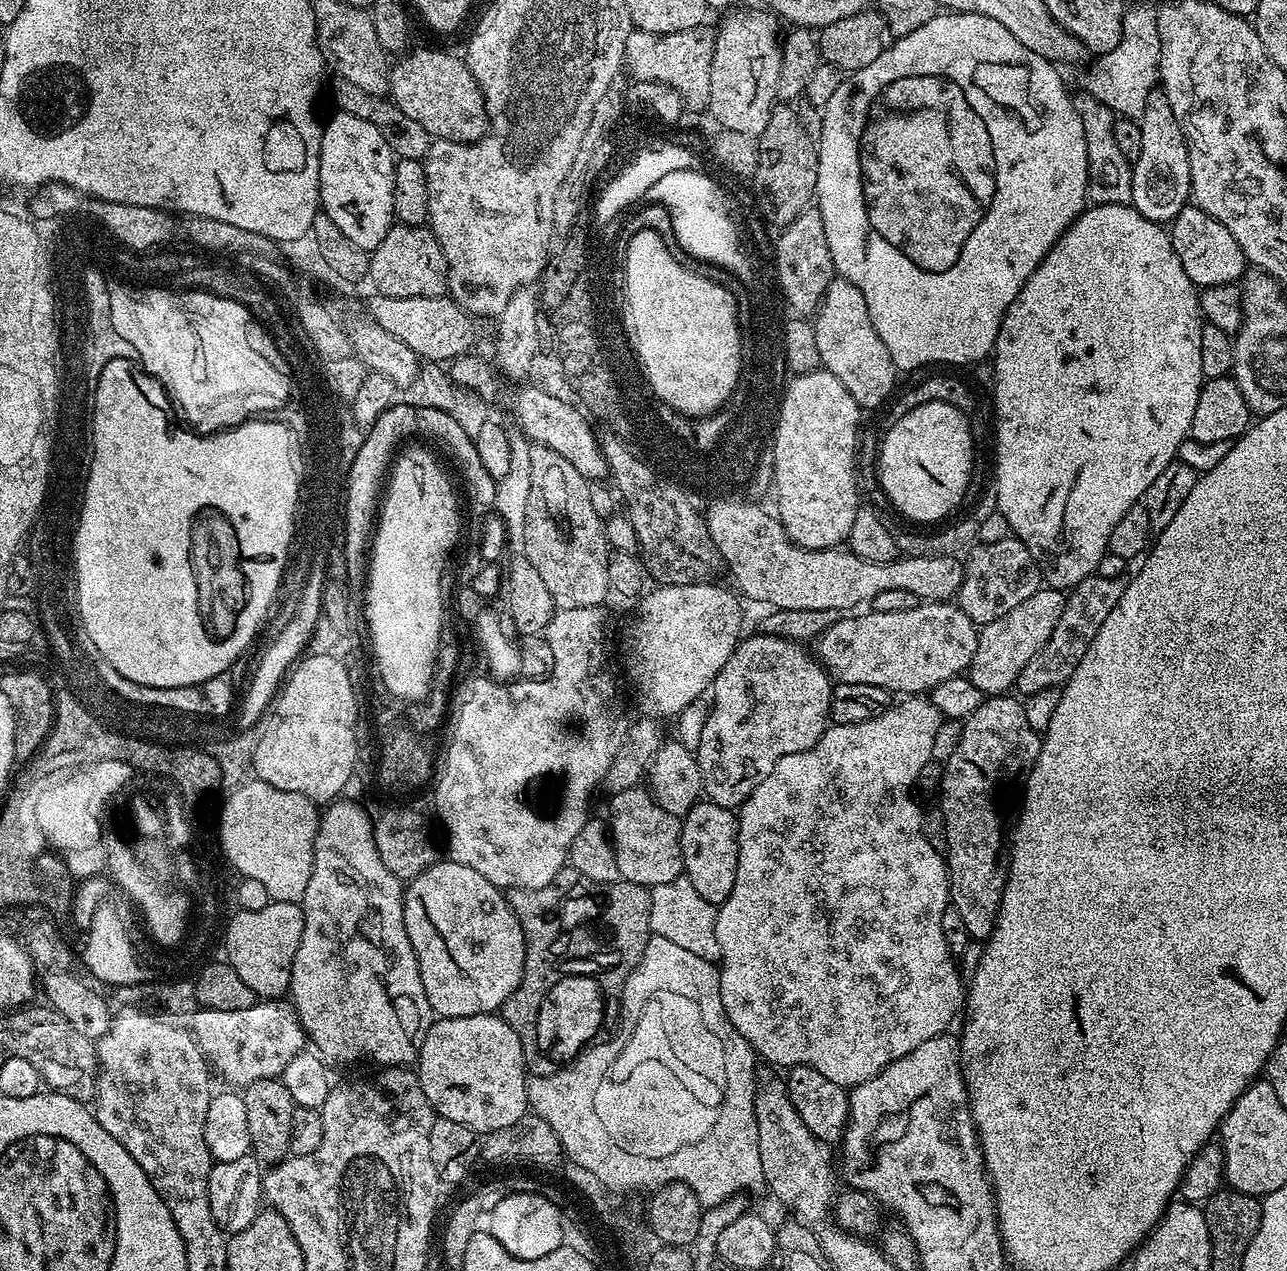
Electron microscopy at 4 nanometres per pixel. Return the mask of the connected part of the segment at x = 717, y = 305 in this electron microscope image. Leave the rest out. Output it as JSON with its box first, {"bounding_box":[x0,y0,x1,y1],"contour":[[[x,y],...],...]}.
{"bounding_box":[624,232,739,418],"contour":[[[643,232],[644,236],[634,234],[630,238],[629,249],[627,253],[627,263],[624,266],[625,278],[624,284],[628,286],[628,296],[630,298],[629,320],[632,323],[632,337],[638,341],[637,352],[643,356],[643,365],[645,366],[644,378],[647,384],[652,388],[652,395],[662,403],[671,407],[675,412],[689,418],[699,418],[711,416],[719,412],[720,409],[728,403],[731,398],[735,384],[738,382],[739,368],[734,361],[734,336],[737,334],[737,297],[727,292],[720,284],[715,284],[708,276],[699,276],[696,272],[691,272],[689,265],[684,263],[678,270],[675,266],[670,266],[668,252],[660,249],[659,242],[654,242],[653,236]]]}

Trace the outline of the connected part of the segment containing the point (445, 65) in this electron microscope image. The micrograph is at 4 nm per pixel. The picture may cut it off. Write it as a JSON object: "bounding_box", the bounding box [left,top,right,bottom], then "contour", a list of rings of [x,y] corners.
{"bounding_box":[388,48,488,144],"contour":[[[414,48],[391,65],[388,74],[391,103],[397,104],[402,114],[414,118],[435,139],[473,144],[487,136],[488,108],[467,63],[436,48]]]}

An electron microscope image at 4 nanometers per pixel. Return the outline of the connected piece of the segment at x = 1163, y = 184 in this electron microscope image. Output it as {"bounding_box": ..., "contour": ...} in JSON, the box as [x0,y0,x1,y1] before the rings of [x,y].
{"bounding_box":[1131,90,1192,226],"contour":[[[1163,90],[1153,91],[1152,99],[1138,118],[1138,123],[1142,130],[1142,154],[1138,154],[1132,164],[1131,207],[1137,208],[1146,219],[1168,226],[1190,204],[1192,179],[1188,143]]]}

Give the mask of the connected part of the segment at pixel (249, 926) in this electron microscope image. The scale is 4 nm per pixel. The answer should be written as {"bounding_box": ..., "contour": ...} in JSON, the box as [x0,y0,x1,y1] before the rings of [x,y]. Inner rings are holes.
{"bounding_box":[224,900,304,998],"contour":[[[273,900],[262,910],[235,913],[224,932],[224,948],[230,965],[260,998],[280,998],[289,991],[292,963],[304,933],[304,909],[300,904]],[[284,992],[284,993],[283,993]]]}

